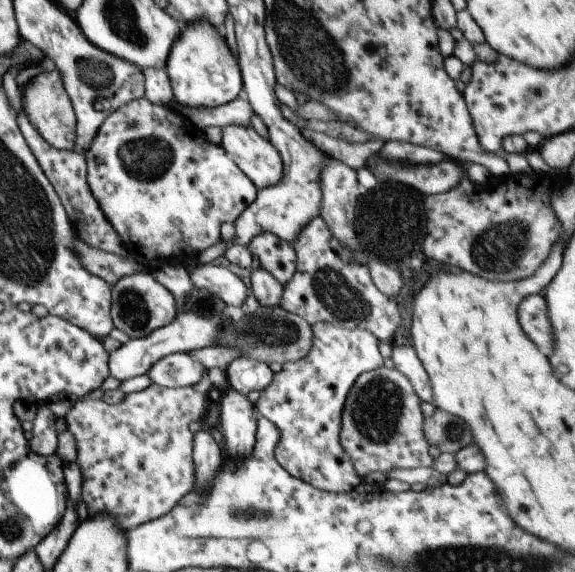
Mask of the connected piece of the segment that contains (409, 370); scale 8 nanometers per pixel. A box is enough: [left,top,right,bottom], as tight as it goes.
[391,345,437,408]

